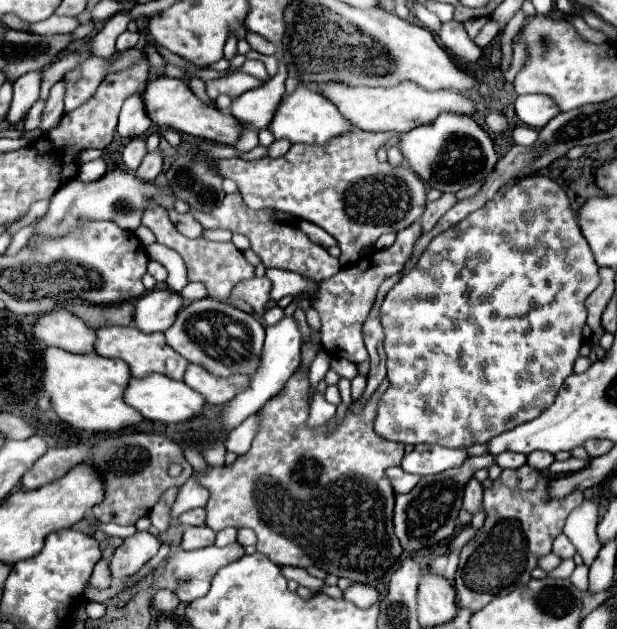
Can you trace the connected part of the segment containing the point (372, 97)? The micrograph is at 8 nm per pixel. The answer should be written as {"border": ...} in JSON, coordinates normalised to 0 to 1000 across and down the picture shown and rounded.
{"border":[[[524,130],[517,134],[517,143],[520,153],[536,159],[549,172],[549,178],[569,194],[569,200],[582,207],[660,210],[673,200],[699,197],[715,178],[741,178],[741,181],[767,178],[767,162],[737,143],[692,146],[689,140],[679,140],[679,134],[666,134],[666,130],[643,134],[640,140],[588,140],[588,137],[566,137],[546,130]]]}

